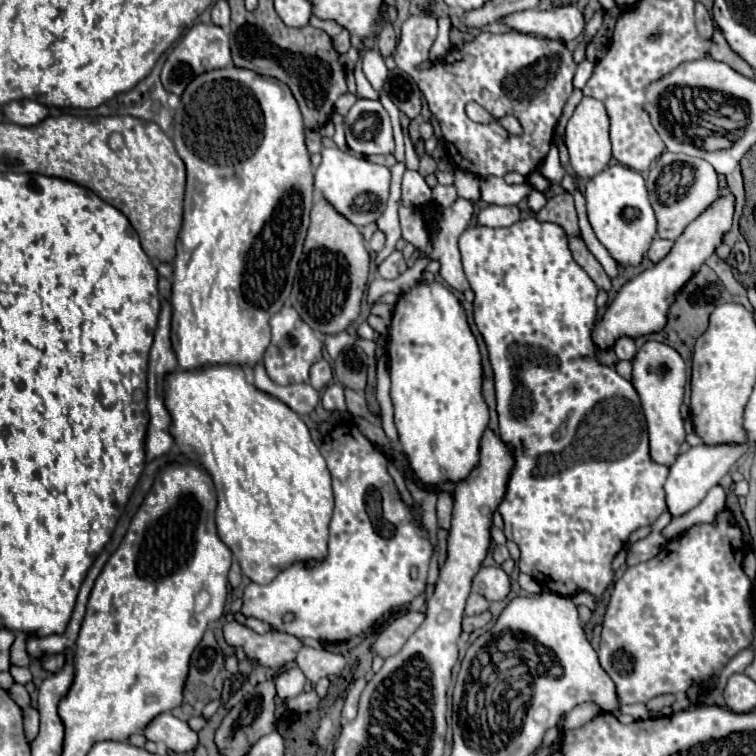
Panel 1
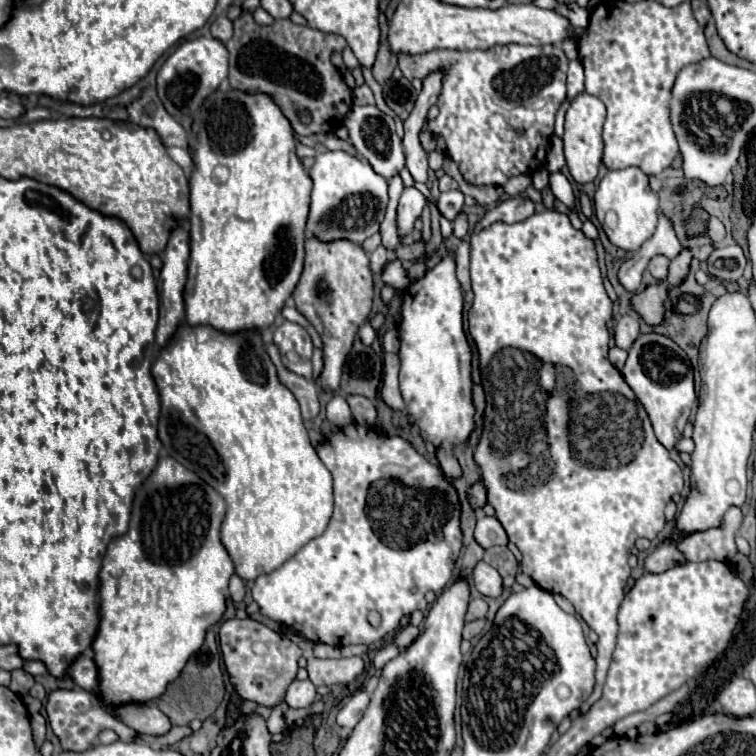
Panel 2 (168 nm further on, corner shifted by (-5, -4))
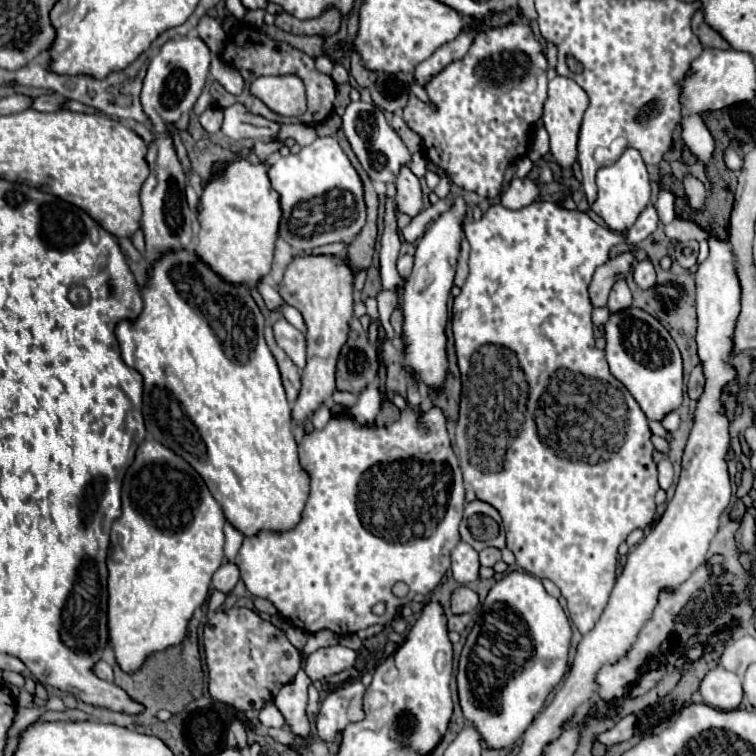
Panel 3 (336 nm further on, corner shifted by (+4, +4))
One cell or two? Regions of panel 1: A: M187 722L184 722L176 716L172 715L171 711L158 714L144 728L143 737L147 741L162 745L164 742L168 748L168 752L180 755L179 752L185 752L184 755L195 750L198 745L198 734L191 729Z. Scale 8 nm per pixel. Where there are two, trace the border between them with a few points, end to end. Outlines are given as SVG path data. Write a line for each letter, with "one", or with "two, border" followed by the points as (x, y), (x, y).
A: one

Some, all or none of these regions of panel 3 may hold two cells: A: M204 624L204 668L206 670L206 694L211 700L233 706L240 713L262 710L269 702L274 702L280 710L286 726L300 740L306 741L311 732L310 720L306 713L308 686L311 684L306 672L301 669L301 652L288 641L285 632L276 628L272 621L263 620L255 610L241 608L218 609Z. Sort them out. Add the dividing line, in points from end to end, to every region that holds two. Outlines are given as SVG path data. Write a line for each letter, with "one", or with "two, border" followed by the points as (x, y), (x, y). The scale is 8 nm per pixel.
A: two, border (301, 669), (277, 692), (273, 701)

